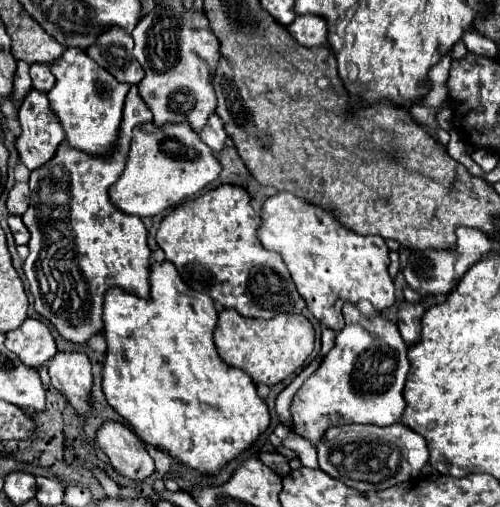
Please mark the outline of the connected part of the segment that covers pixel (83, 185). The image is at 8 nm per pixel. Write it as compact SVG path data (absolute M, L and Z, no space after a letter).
M131 86L125 106L123 106L123 120L119 126L119 138L113 146L113 150L105 156L89 156L67 142L59 144L57 154L53 160L43 164L41 168L31 172L31 204L27 212L21 216L25 226L31 232L29 240L29 256L23 262L23 272L29 280L29 290L35 298L35 310L47 318L57 332L75 342L85 344L93 334L99 334L103 330L103 294L119 286L121 290L135 294L135 296L149 296L149 246L147 246L147 230L137 216L129 216L125 212L119 212L119 208L113 206L109 198L111 184L121 176L127 154L129 154L129 142L131 142L131 130L139 124L153 122L153 116L145 102L141 100L137 86Z

